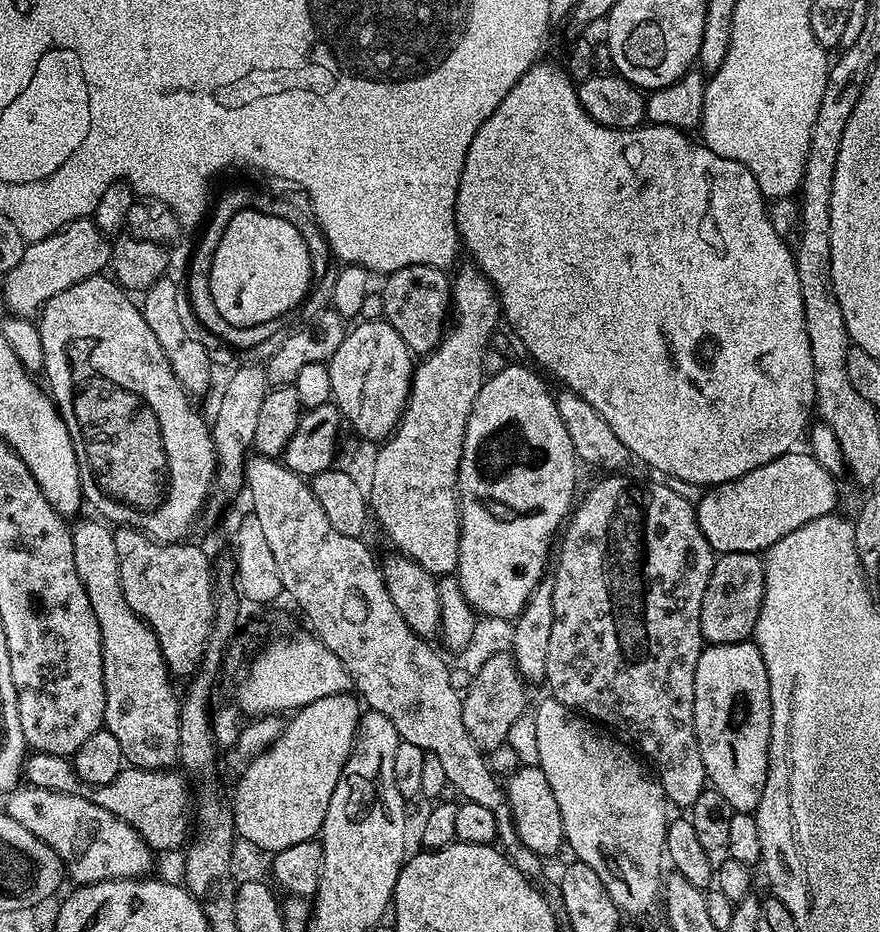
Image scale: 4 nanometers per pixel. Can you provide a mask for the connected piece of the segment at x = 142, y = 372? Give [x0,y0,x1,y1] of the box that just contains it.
[38,274,216,544]

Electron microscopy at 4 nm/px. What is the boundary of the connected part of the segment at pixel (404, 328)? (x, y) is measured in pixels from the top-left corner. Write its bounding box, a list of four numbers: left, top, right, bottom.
[382,266,452,358]

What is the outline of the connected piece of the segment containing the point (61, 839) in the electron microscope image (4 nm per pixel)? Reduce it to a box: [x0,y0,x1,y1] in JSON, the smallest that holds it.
[2,786,153,885]

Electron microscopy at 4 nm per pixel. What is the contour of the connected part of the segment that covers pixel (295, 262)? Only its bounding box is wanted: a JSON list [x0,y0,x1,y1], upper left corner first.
[210,208,314,330]

